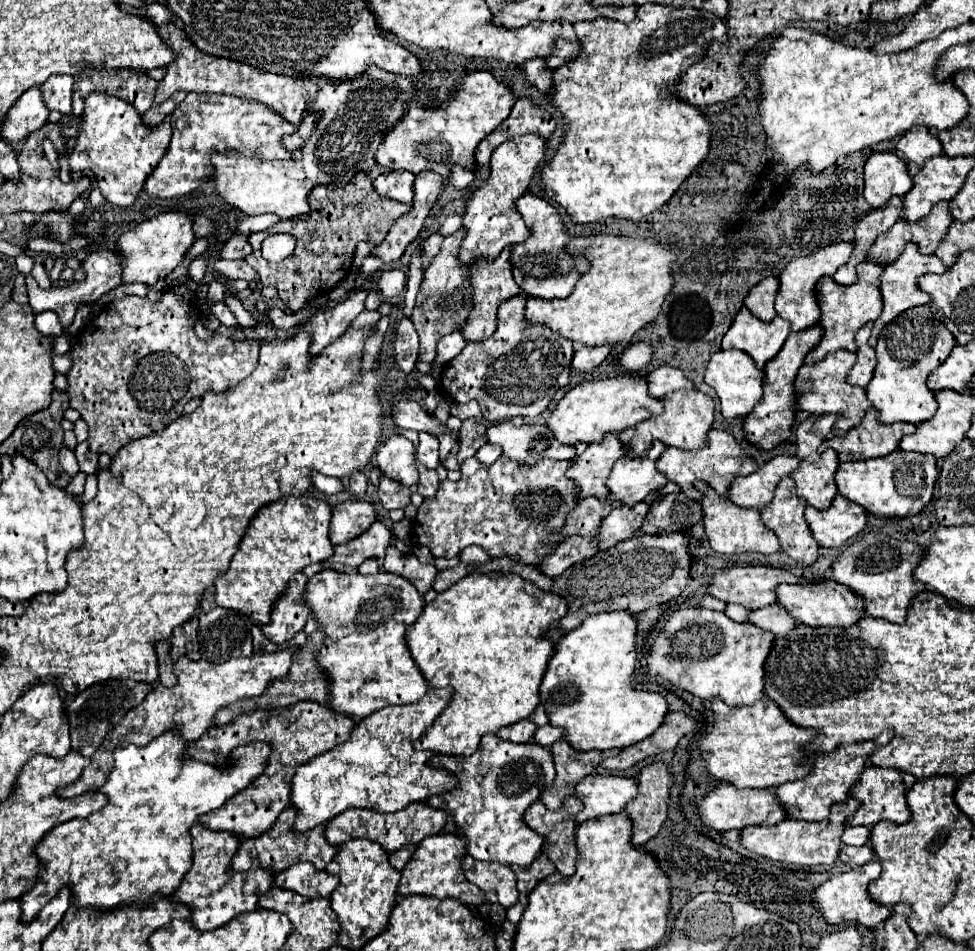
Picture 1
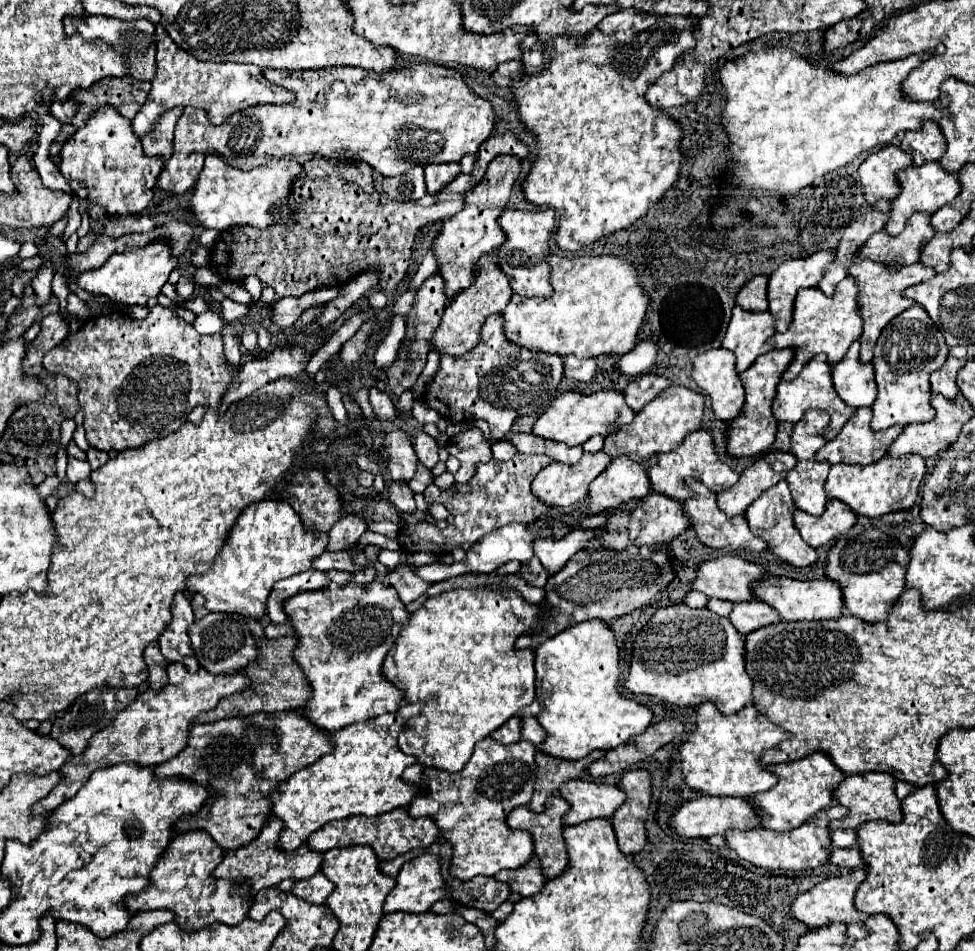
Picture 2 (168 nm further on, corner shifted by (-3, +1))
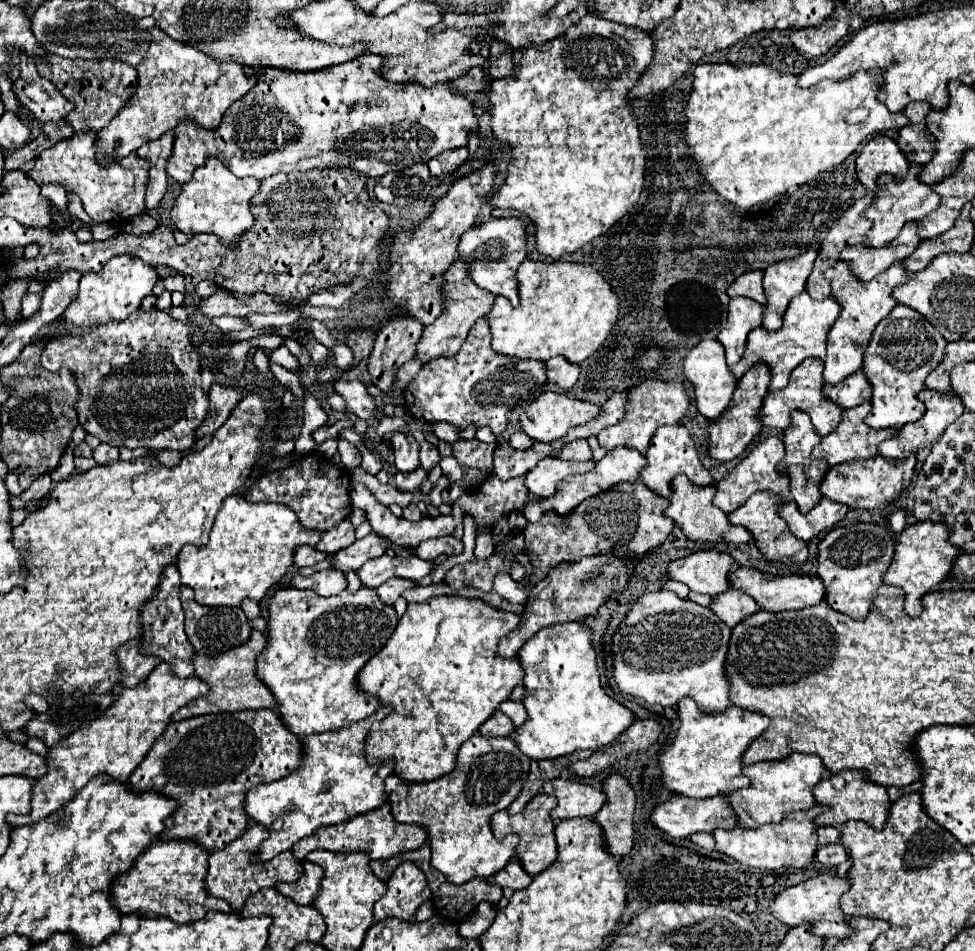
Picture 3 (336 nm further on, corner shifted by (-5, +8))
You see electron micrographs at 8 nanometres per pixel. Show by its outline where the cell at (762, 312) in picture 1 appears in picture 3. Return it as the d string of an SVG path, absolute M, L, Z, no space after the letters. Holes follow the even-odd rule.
M746 272L742 276L738 276L732 286L728 288L728 296L746 296L752 298L760 304L766 302L764 290L762 290L762 272Z

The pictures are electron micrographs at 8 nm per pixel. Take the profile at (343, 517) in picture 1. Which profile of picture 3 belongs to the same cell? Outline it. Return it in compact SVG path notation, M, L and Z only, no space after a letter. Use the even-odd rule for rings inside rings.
M342 520L338 526L326 530L314 548L318 548L320 552L326 552L326 554L334 554L334 552L338 552L338 548L346 548L346 544L352 544L354 540L356 538L354 538L352 522Z

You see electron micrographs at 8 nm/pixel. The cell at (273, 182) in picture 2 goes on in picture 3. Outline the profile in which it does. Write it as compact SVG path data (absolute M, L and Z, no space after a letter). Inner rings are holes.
M208 158L202 168L196 168L192 180L182 184L180 196L170 212L174 228L184 234L216 234L222 246L238 248L242 234L254 224L254 216L250 214L250 198L258 192L258 188L258 180L236 178L218 158Z

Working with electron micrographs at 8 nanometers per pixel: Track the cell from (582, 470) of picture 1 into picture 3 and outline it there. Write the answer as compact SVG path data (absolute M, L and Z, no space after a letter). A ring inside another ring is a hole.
M544 458L542 462L538 462L536 468L532 468L530 472L526 472L526 488L528 492L532 492L534 496L540 498L550 498L556 492L556 484L570 474L584 474L590 468L594 468L594 462L564 462L560 458Z

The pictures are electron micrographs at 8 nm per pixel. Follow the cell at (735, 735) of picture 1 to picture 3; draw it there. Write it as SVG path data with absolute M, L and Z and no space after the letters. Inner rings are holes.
M682 698L678 702L678 718L680 726L674 742L658 756L662 774L660 782L666 790L688 798L710 798L726 796L726 792L734 792L750 784L742 774L740 758L750 742L770 726L766 716L736 706L730 706L720 714L704 714L698 712L694 700Z

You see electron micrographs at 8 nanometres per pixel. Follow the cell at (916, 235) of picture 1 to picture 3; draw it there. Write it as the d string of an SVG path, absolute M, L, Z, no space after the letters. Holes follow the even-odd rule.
M910 222L890 244L882 248L866 248L862 244L846 246L840 254L840 260L850 264L850 270L858 280L868 282L886 268L890 268L892 264L902 262L906 256L910 256L918 244L920 238L918 238L916 222Z

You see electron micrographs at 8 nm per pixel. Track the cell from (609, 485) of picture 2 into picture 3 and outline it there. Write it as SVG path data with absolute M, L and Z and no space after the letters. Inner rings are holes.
M618 446L614 450L610 450L600 462L596 462L594 470L586 472L586 474L578 474L578 476L566 476L558 488L556 488L556 494L552 498L534 498L530 500L524 506L522 513L529 522L538 522L538 518L544 514L544 510L554 510L558 514L570 514L572 508L576 508L576 504L580 504L582 500L590 498L590 496L596 496L598 492L614 486L616 482L622 482L622 480L638 480L640 476L640 470L646 466L646 458L640 454L640 452L634 452L630 448L624 448L624 446Z

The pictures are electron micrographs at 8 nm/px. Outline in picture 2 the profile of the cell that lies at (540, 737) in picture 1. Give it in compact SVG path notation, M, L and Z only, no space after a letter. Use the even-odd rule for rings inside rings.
M528 717L524 719L524 727L522 727L522 737L530 743L534 743L536 747L540 747L546 739L546 731L544 727L536 721L536 717Z

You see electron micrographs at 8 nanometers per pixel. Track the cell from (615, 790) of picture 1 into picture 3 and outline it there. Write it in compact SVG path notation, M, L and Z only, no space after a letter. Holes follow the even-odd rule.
M562 778L548 780L542 786L542 792L558 798L558 806L550 812L554 822L578 816L586 818L596 816L602 804L606 802L606 794L602 790L596 790L576 780L562 780Z

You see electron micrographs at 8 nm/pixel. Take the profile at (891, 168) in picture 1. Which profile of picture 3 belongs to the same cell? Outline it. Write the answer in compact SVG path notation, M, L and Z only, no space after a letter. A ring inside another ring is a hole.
M876 136L868 140L862 152L856 158L856 174L858 180L870 190L876 192L876 178L880 174L890 174L894 180L902 180L908 172L910 164L906 156L902 156L898 144L888 136Z

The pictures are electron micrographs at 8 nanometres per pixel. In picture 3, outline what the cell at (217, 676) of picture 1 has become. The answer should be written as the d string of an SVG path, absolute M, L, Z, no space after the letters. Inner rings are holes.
M160 662L150 672L150 676L142 680L136 688L124 688L116 696L116 700L106 708L106 712L98 714L94 720L82 724L72 734L64 736L54 748L48 748L44 756L48 772L34 782L32 810L24 816L8 814L6 824L16 828L54 814L80 788L84 788L86 782L90 782L100 774L106 774L118 782L126 782L128 776L134 772L134 768L144 760L154 740L158 740L158 736L166 730L170 716L178 708L186 706L190 700L196 700L206 692L208 688L204 680L196 680L196 676L184 680L176 678L170 672L170 666L166 662Z

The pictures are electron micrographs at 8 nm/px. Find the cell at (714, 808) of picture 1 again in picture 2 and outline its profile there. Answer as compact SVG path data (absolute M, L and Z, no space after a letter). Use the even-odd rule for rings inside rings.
M700 795L692 801L686 801L678 813L672 817L670 823L682 837L712 837L716 833L724 833L730 829L740 829L740 831L750 831L760 827L760 817L756 815L756 809L746 801L746 799L736 799L736 797L708 797Z

